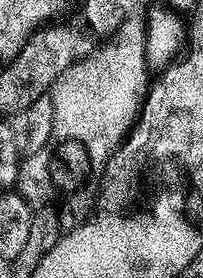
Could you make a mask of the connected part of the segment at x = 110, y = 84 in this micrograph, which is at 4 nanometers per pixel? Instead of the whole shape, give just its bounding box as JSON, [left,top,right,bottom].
[51,22,147,166]

